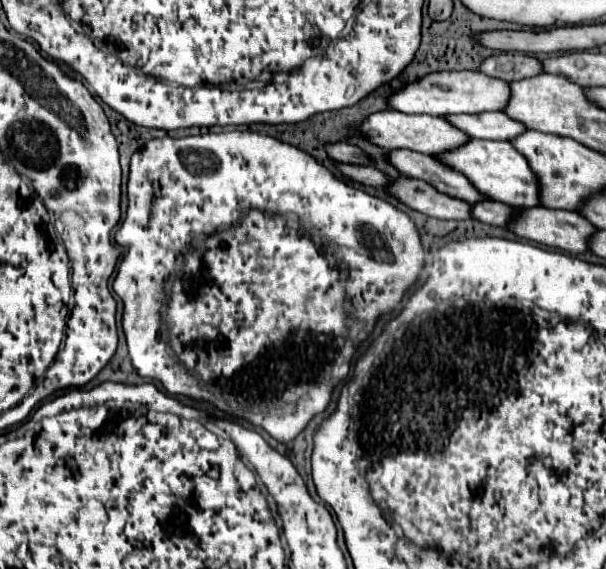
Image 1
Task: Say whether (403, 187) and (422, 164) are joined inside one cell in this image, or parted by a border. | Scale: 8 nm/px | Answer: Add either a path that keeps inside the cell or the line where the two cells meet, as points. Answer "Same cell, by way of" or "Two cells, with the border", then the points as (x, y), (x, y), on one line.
Two cells, with the border (403, 176), (429, 182), (436, 190), (442, 191), (444, 194), (454, 198), (465, 200), (472, 205)

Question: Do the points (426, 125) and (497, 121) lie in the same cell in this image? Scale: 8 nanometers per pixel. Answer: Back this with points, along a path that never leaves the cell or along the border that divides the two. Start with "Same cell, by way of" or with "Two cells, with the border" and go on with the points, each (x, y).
Two cells, with the border (446, 117), (446, 120), (450, 122), (451, 125), (457, 126), (460, 130), (463, 130), (463, 133), (468, 134), (468, 136), (470, 136), (471, 139)

